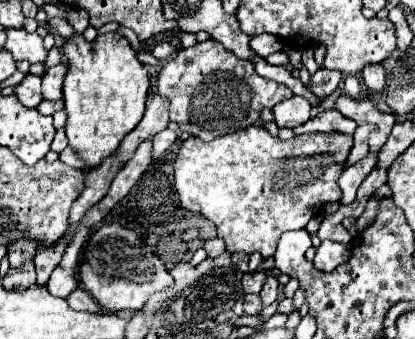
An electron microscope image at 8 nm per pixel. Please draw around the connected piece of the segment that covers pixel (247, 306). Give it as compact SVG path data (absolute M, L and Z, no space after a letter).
M246 294L244 296L244 314L246 316L252 316L252 314L258 314L262 310L262 300L258 294Z

